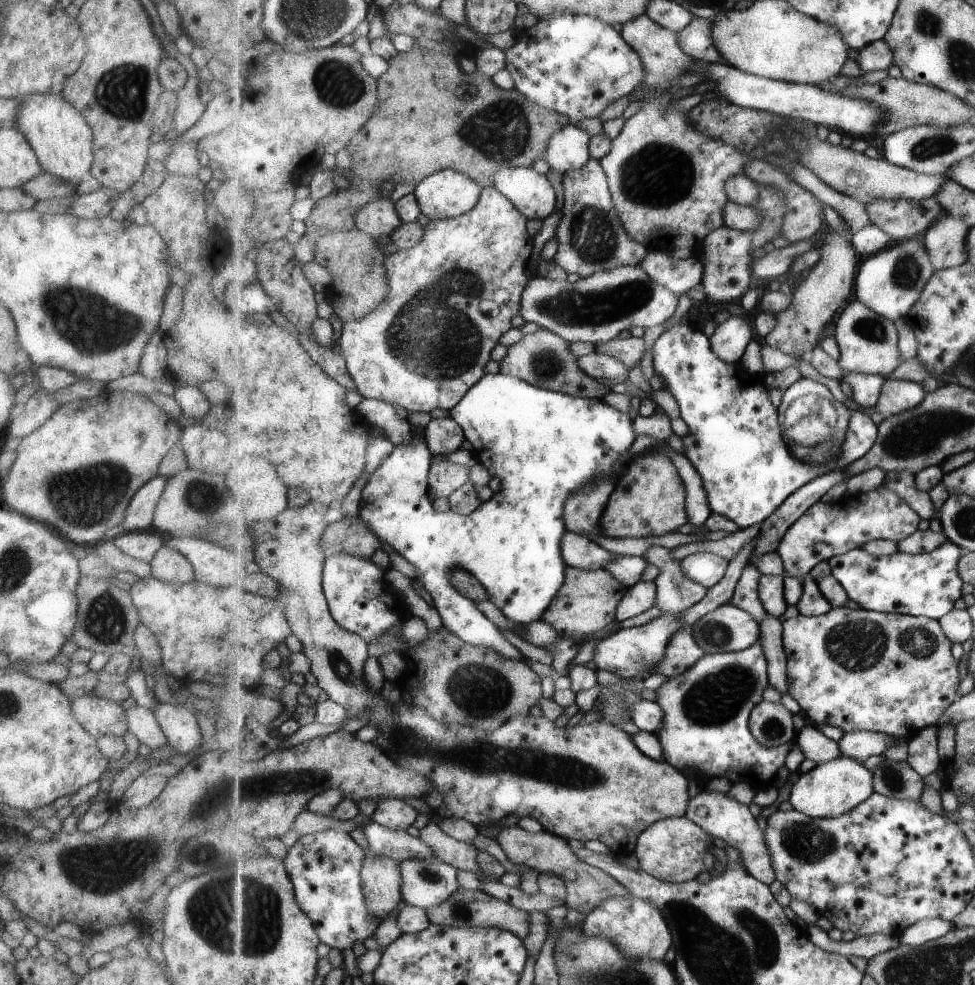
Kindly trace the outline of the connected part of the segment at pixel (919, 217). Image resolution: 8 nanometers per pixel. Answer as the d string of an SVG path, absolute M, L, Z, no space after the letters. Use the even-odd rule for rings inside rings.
M935 196L923 200L877 199L866 207L873 224L897 242L921 235L944 212Z

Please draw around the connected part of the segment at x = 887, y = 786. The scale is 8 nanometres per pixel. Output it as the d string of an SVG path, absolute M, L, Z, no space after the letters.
M887 759L874 770L874 790L892 799L921 800L925 782L908 763Z

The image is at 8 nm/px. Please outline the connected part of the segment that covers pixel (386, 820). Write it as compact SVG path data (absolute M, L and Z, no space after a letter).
M385 799L375 806L371 818L393 830L406 831L415 824L419 812L400 799Z

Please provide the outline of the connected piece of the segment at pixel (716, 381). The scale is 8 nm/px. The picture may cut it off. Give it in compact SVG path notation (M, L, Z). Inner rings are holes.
M685 322L675 325L674 327L665 330L665 332L663 332L654 342L652 352L655 372L664 378L663 389L670 392L678 404L682 420L689 425L690 430L688 434L681 438L685 447L685 456L689 457L689 460L691 460L691 462L695 465L695 468L699 471L699 474L703 479L704 487L707 489L709 495L712 514L717 513L724 515L725 518L732 520L741 529L749 528L749 526L753 526L753 524L762 524L764 520L771 517L772 514L784 504L787 497L793 494L793 491L799 490L801 486L807 484L809 481L812 481L814 477L823 476L825 473L831 472L837 467L844 467L853 464L856 460L864 457L878 441L878 424L872 419L870 411L864 411L860 408L853 407L850 425L846 434L846 441L842 446L842 454L828 463L816 464L803 461L795 454L793 446L787 441L785 435L783 434L783 426L779 420L778 408L775 408L775 406L771 404L771 398L769 398L769 388L767 388L763 381L763 375L760 376L759 374L749 374L743 370L743 368L741 368L740 363L729 364L728 362L721 360L711 348L710 337L705 336L705 333L702 330L697 330L693 325L688 325Z

